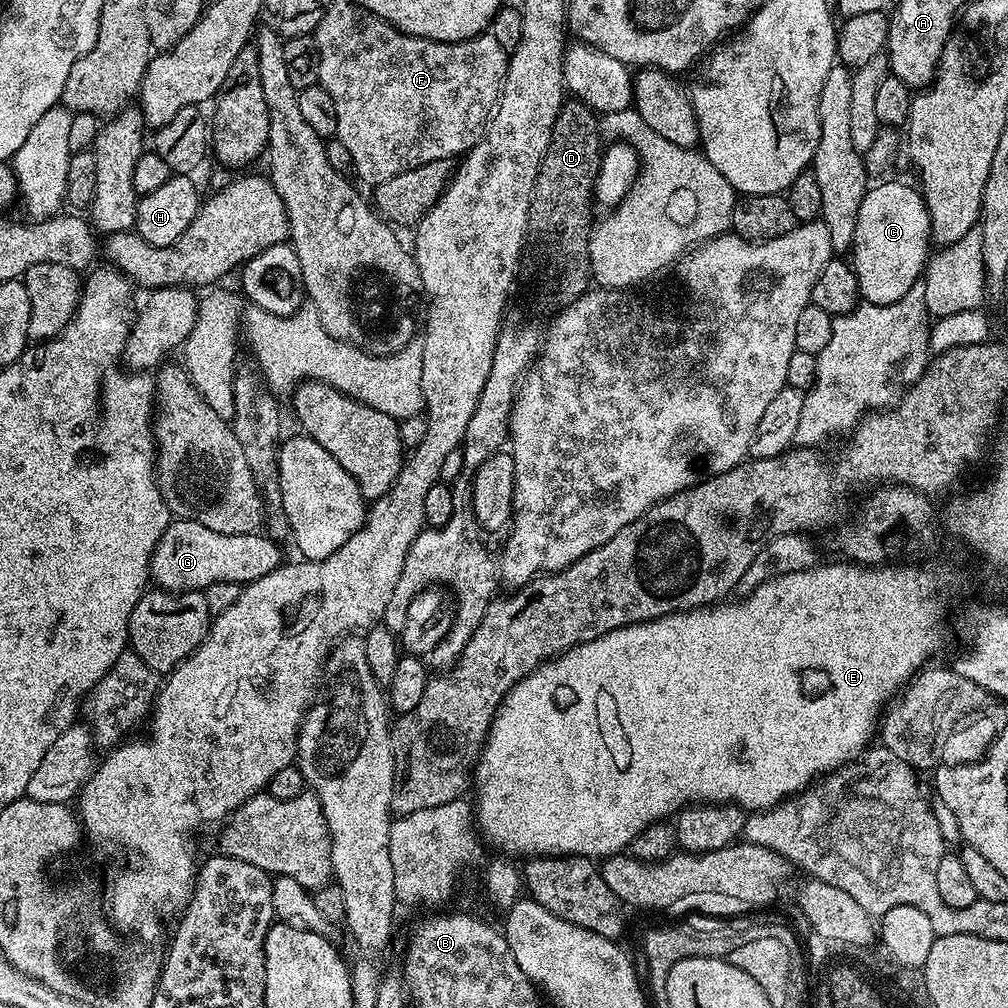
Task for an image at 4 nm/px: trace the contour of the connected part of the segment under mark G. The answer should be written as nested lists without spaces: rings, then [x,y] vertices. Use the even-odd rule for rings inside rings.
[[[173,519],[162,534],[152,555],[151,579],[165,592],[199,592],[214,582],[234,582],[241,586],[270,574],[280,567],[281,545],[267,534],[218,534],[202,522]]]

